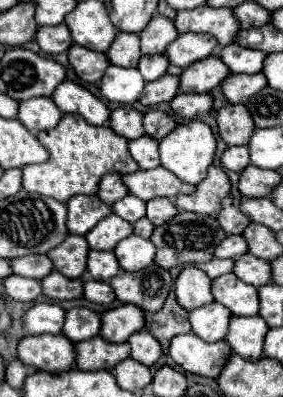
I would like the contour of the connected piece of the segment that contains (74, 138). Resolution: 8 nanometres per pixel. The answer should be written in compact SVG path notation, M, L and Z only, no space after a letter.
M63 115L57 127L41 131L37 137L49 149L51 157L41 165L23 167L23 189L53 197L61 203L67 203L73 195L95 195L101 177L107 173L125 175L139 169L127 149L125 137L115 135L109 127L89 125L81 115Z

